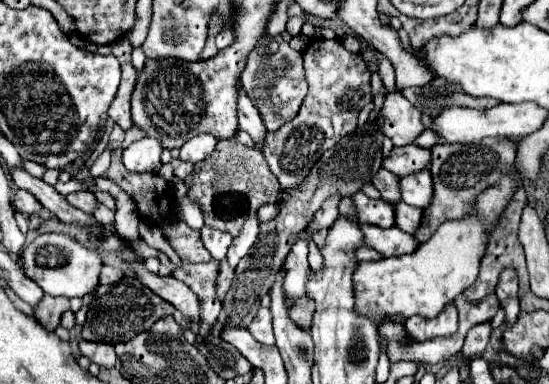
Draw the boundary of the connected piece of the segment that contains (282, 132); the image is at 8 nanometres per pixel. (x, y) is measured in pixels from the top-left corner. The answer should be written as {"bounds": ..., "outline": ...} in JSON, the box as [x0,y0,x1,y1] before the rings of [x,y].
{"bounds":[262,38,372,190],"outline":[[[316,38],[306,46],[302,54],[304,74],[308,82],[304,104],[288,124],[282,124],[276,132],[266,134],[266,146],[262,150],[282,190],[298,186],[324,150],[332,148],[342,136],[352,134],[356,130],[360,110],[372,100],[370,72],[366,68],[366,62],[362,56],[348,52],[338,38]]]}

